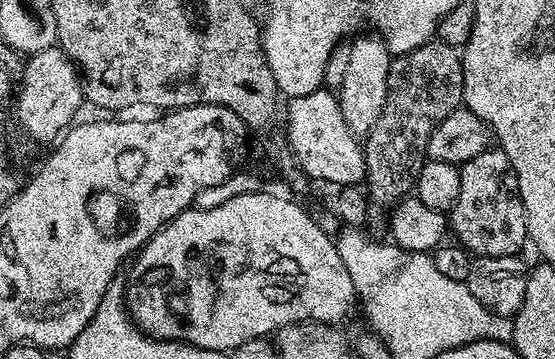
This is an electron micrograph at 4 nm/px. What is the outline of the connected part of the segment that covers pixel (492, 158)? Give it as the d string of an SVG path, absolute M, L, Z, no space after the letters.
M498 148L483 150L460 166L458 200L450 211L455 241L476 258L519 255L528 242L528 217L510 160Z

